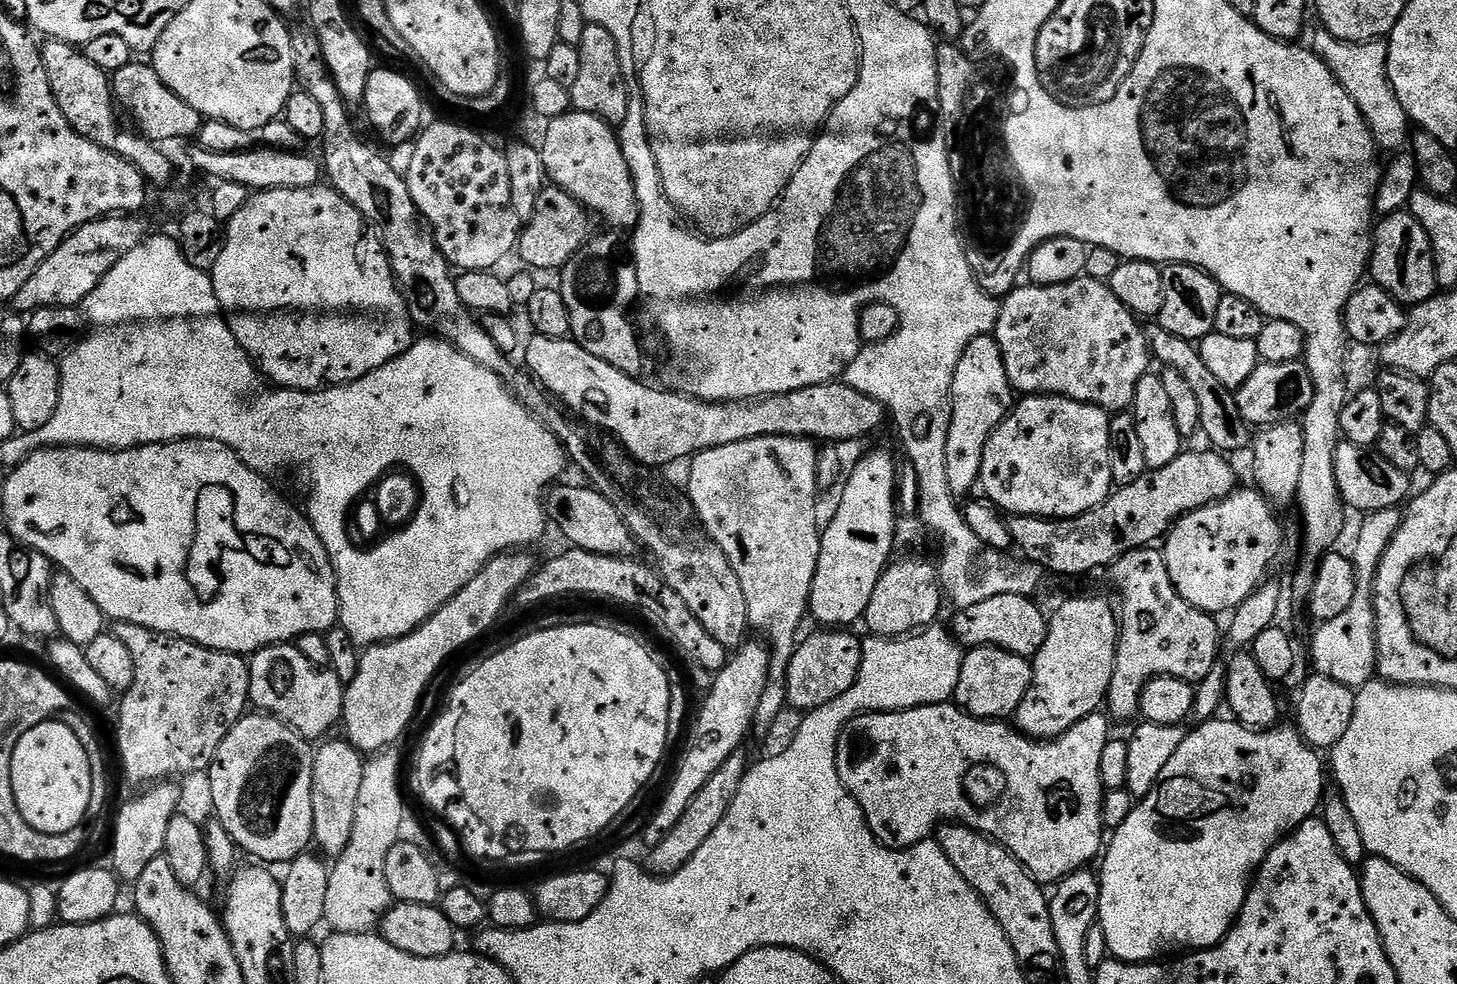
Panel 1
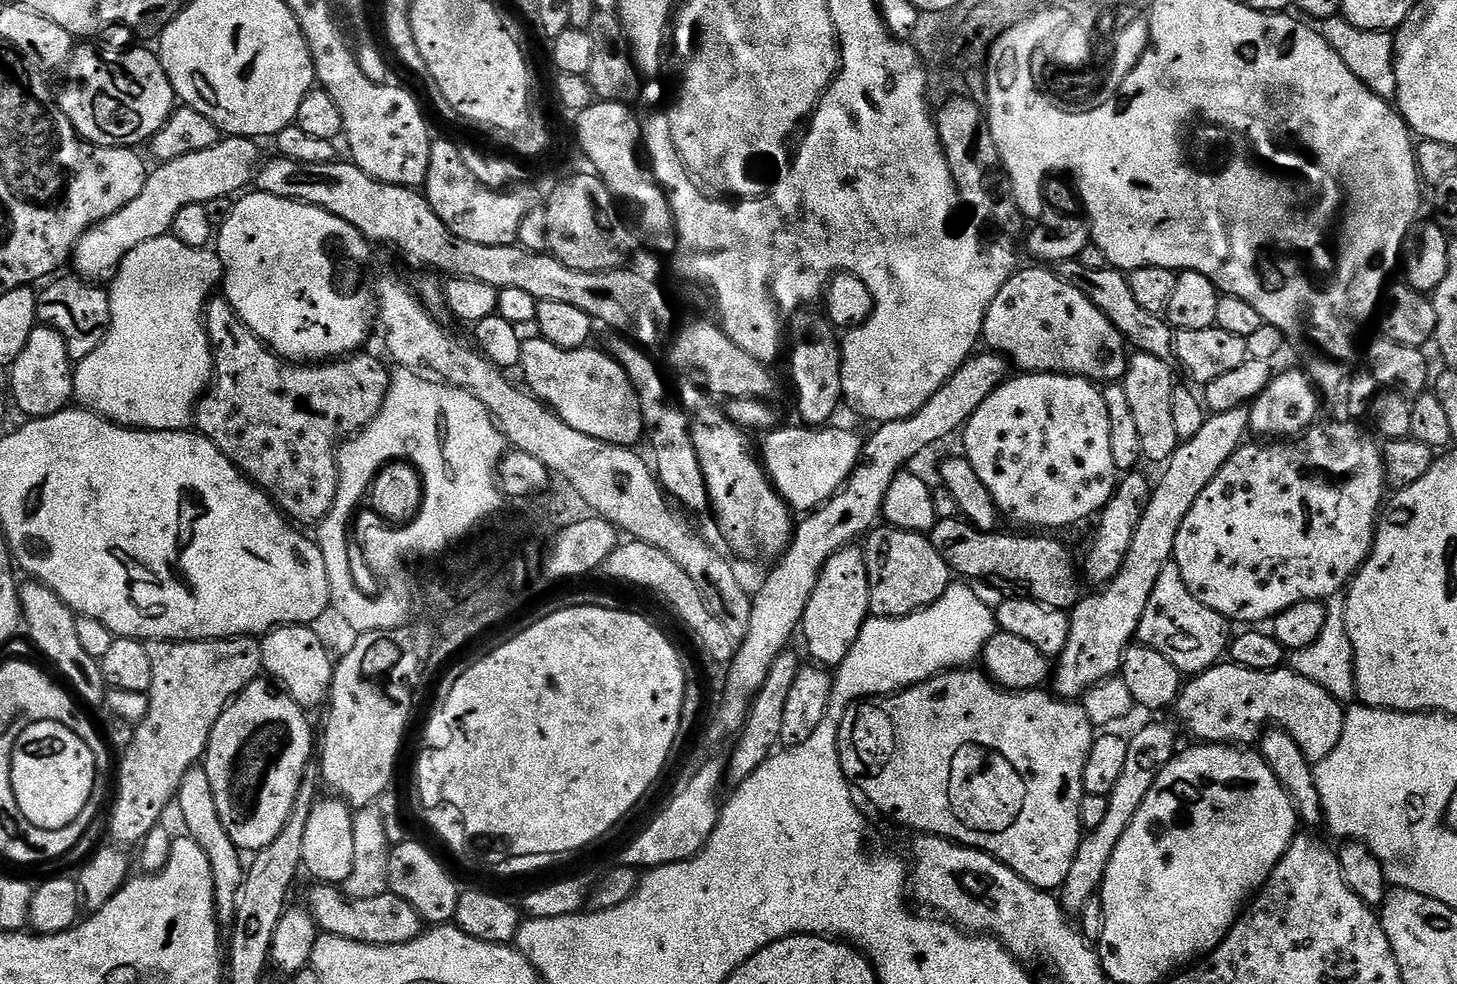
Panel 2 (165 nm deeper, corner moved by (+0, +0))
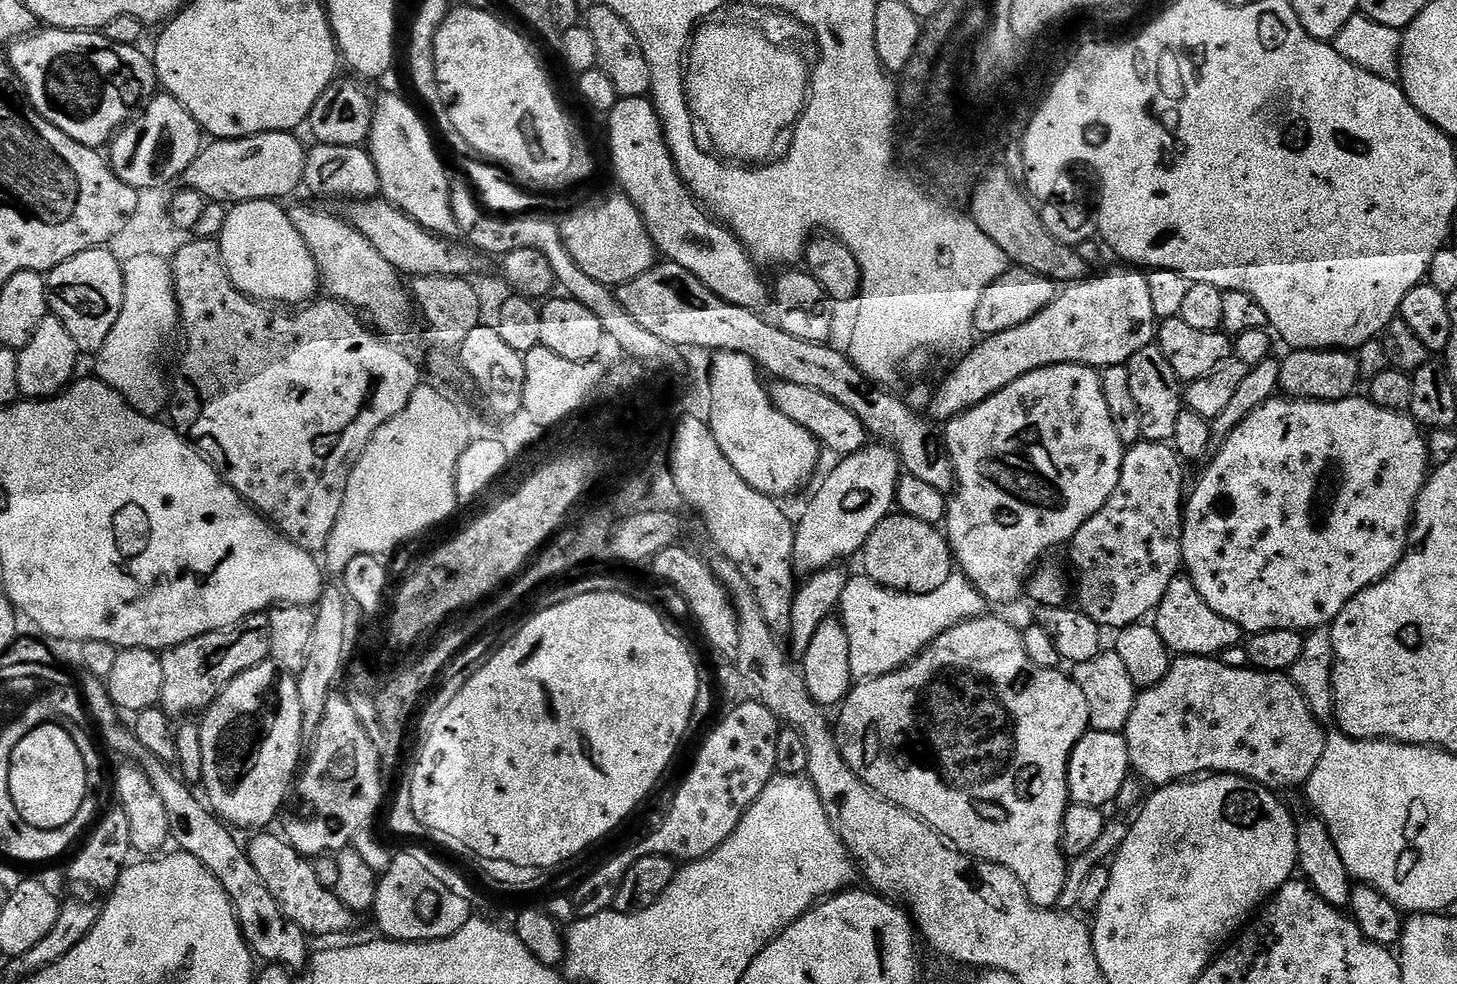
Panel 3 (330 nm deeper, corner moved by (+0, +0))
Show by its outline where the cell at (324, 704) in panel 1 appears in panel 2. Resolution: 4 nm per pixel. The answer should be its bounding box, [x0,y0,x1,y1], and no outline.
[260,624,334,710]

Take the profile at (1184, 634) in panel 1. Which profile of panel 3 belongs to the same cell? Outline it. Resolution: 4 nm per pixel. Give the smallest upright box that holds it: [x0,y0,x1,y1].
[1154,574,1242,658]

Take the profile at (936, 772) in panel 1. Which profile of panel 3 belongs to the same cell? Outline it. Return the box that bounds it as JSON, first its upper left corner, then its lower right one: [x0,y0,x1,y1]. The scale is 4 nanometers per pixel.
[834,614,1090,909]

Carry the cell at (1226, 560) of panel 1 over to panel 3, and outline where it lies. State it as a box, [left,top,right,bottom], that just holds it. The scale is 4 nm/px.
[1182,394,1430,634]

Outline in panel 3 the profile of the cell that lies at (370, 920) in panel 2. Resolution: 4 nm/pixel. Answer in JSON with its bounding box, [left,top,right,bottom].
[246,830,358,937]

